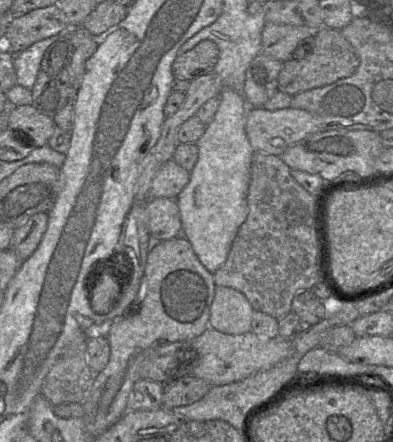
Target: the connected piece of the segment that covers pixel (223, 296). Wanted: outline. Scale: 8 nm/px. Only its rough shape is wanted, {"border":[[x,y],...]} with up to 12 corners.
{"border":[[216,286],[209,327],[229,335],[251,331],[243,293]]}

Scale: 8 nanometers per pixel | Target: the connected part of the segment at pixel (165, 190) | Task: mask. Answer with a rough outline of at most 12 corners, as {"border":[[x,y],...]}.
{"border":[[171,159],[154,176],[150,197],[176,199],[190,173]]}

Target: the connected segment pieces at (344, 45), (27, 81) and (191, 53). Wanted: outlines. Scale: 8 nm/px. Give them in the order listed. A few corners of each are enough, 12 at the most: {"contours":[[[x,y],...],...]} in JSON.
{"contours":[[[340,30],[313,32],[313,49],[282,64],[294,96],[352,75],[359,58]],[[58,35],[14,54],[17,85],[32,89],[45,50]],[[202,40],[178,54],[175,78],[193,81],[214,72],[219,50]]]}

